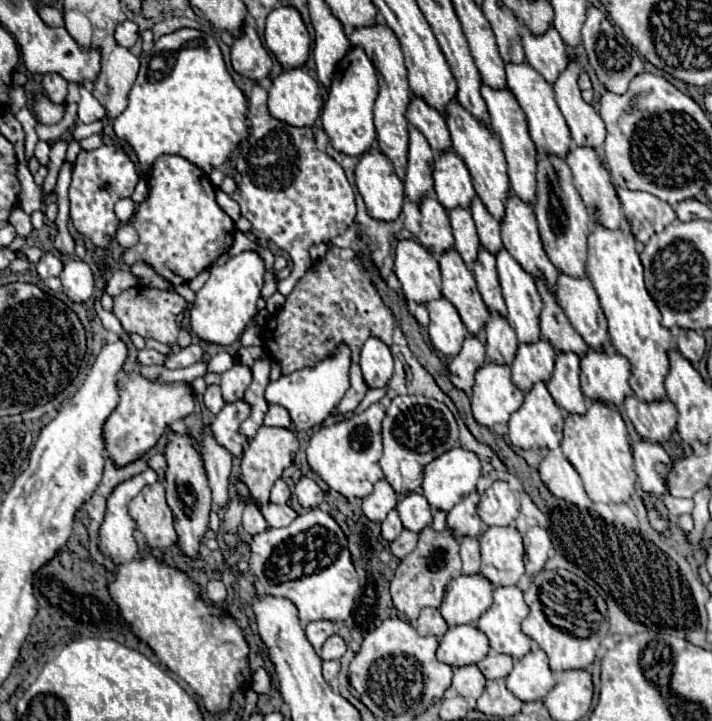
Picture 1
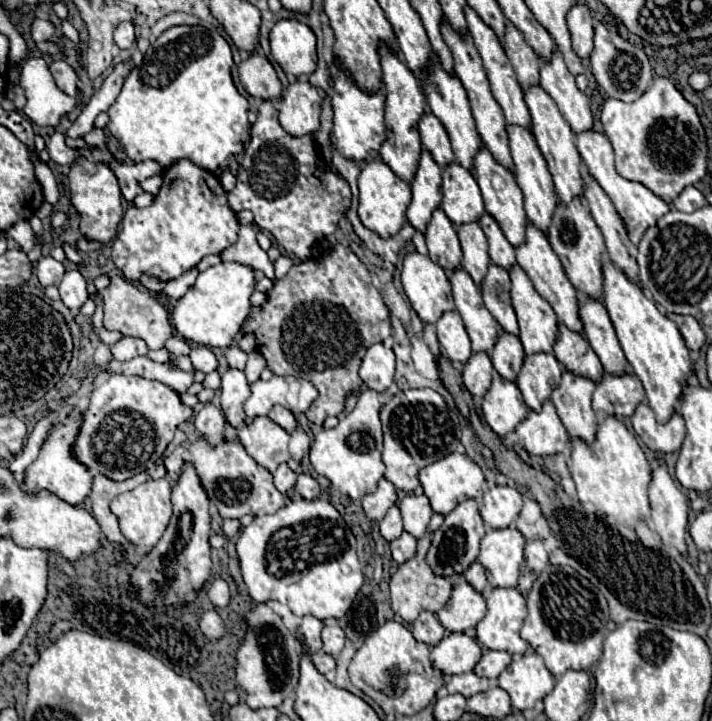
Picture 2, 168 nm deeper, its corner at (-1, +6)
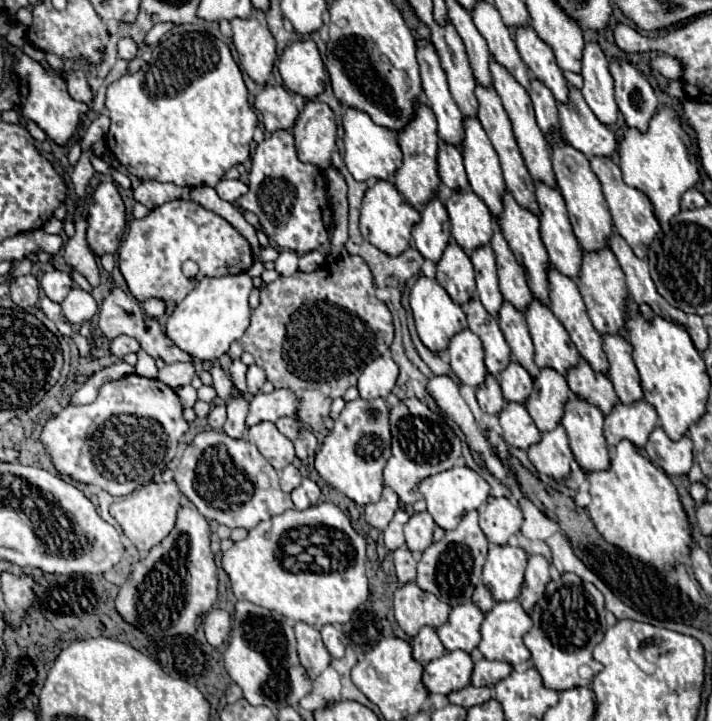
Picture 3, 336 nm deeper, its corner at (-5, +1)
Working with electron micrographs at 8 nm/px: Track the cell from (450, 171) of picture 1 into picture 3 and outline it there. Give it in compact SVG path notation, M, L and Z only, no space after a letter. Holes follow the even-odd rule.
M473 191L453 193L447 201L447 213L451 219L451 235L463 251L471 253L489 245L493 235L493 217Z

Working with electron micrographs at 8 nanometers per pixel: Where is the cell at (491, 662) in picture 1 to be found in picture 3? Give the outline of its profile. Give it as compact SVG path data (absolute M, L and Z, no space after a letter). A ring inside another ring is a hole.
M481 659L473 667L471 685L475 685L475 687L493 687L497 681L505 679L505 675L509 675L509 673L511 673L511 665L509 663Z

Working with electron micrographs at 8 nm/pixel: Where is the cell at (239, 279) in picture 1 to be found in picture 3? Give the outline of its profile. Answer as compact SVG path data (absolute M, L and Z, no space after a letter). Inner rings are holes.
M247 273L227 277L205 277L173 311L165 323L167 339L181 351L201 361L215 361L229 351L231 343L241 339L249 327L251 309L247 297L253 289L253 281Z

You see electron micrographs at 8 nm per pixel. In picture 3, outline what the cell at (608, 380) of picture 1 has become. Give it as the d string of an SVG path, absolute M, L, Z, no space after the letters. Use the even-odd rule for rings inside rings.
M637 401L633 405L617 403L613 411L605 417L605 439L609 447L627 439L635 447L645 447L651 431L657 427L657 413L647 401Z

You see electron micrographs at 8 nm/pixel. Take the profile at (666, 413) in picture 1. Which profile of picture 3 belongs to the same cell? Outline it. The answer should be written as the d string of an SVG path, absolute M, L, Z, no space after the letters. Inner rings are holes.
M657 427L651 433L645 445L645 451L651 463L661 467L667 475L687 475L689 473L693 465L691 449L693 449L693 443L689 437L671 441L661 427Z

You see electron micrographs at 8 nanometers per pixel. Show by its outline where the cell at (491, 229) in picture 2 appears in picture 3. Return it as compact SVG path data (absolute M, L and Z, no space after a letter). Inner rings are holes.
M495 229L495 235L491 239L491 247L493 247L495 257L497 257L499 287L501 287L501 293L505 297L505 301L511 303L521 313L525 313L527 307L531 305L533 295L531 295L529 287L527 287L523 267L517 263L515 255L511 253L511 249L509 249L509 245L507 245L507 241L501 235L499 229Z

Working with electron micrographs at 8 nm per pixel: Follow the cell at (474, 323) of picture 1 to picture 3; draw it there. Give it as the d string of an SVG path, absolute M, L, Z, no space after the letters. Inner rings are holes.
M471 299L465 307L463 307L465 315L467 315L467 323L469 329L481 339L483 349L485 349L485 365L489 369L491 375L499 375L509 363L511 363L511 349L499 329L499 323L493 315L489 315L485 311L485 307L481 307L479 299Z

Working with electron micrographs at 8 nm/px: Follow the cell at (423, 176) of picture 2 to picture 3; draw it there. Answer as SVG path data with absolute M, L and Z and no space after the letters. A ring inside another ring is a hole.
M437 197L425 205L421 221L413 227L413 241L415 249L433 263L441 259L445 247L451 243L449 215Z

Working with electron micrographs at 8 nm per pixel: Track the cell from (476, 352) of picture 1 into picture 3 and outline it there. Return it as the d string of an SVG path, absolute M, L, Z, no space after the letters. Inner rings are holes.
M487 375L485 383L477 389L477 401L479 401L479 407L489 415L499 415L501 409L505 407L501 387L493 375Z

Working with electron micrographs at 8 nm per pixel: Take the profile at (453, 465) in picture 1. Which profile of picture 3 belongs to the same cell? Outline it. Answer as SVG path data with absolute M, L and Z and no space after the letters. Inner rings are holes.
M453 467L453 469L447 469L443 473L431 475L429 479L425 479L419 485L419 491L423 493L423 497L427 501L427 511L431 513L431 517L435 519L435 523L441 529L445 529L445 531L455 529L459 525L461 517L467 511L477 509L489 497L489 485L487 485L487 481L481 475L477 475L475 471L471 471L469 467Z

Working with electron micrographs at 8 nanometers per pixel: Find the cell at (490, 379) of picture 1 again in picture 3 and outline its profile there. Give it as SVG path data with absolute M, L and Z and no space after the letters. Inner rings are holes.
M507 403L499 413L499 421L503 429L503 439L515 449L529 449L541 439L541 433L535 427L533 419L519 403Z

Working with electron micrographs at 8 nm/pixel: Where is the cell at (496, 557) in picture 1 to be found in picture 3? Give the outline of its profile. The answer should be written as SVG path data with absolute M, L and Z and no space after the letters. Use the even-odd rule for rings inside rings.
M489 545L489 557L483 567L483 585L495 601L513 601L521 593L527 553L515 545Z

